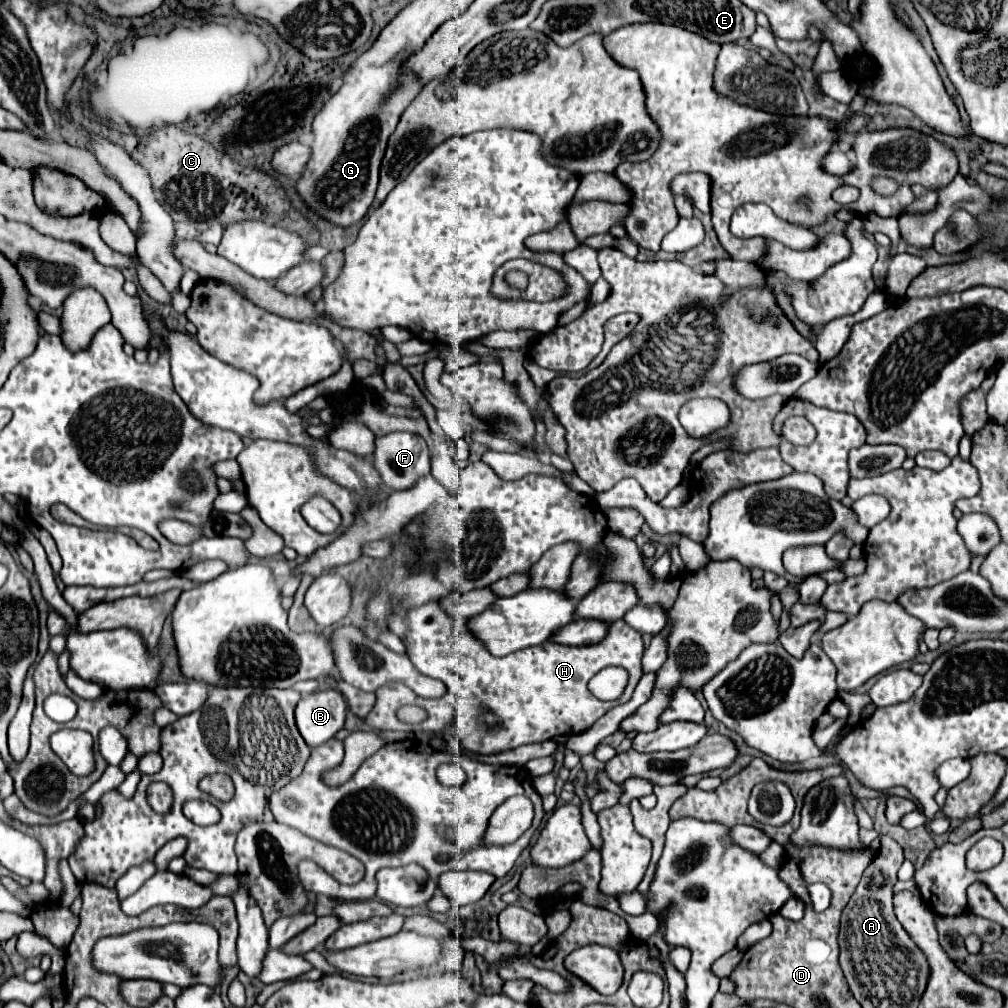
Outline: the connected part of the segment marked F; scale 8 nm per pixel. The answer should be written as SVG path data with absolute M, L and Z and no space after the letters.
M390 432L386 436L376 438L376 450L374 450L374 466L380 470L382 480L392 490L406 490L414 486L414 482L430 472L430 450L422 436L412 432Z

